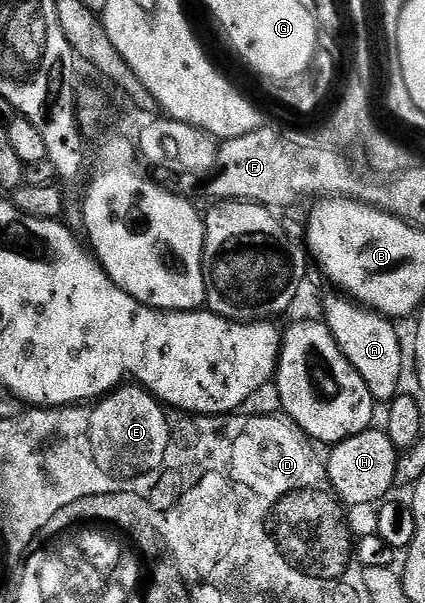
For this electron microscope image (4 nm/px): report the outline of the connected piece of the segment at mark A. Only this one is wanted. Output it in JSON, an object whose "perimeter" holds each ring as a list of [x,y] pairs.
{"perimeter":[[[334,294],[326,300],[326,316],[324,322],[330,333],[336,338],[340,350],[352,362],[352,366],[364,378],[370,387],[375,401],[389,402],[399,395],[402,384],[402,340],[387,317],[381,312],[373,311],[353,300],[345,294]]]}

